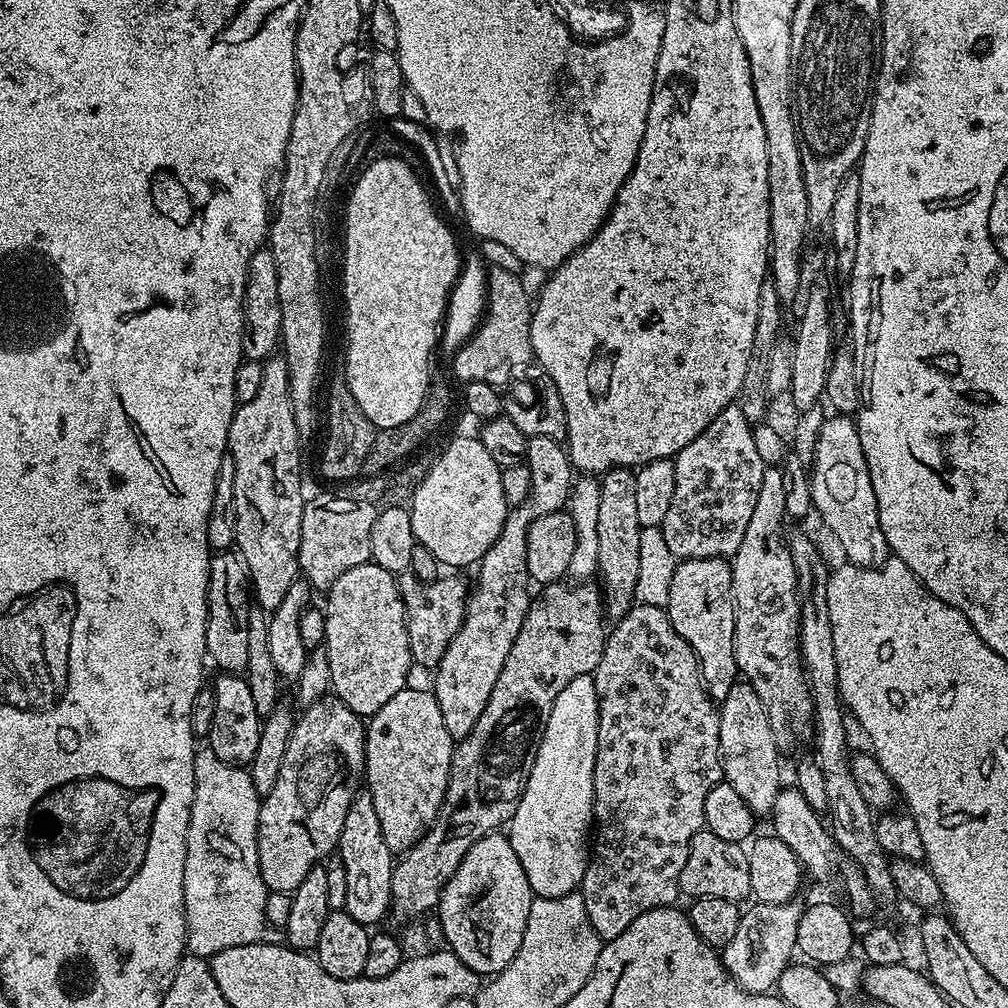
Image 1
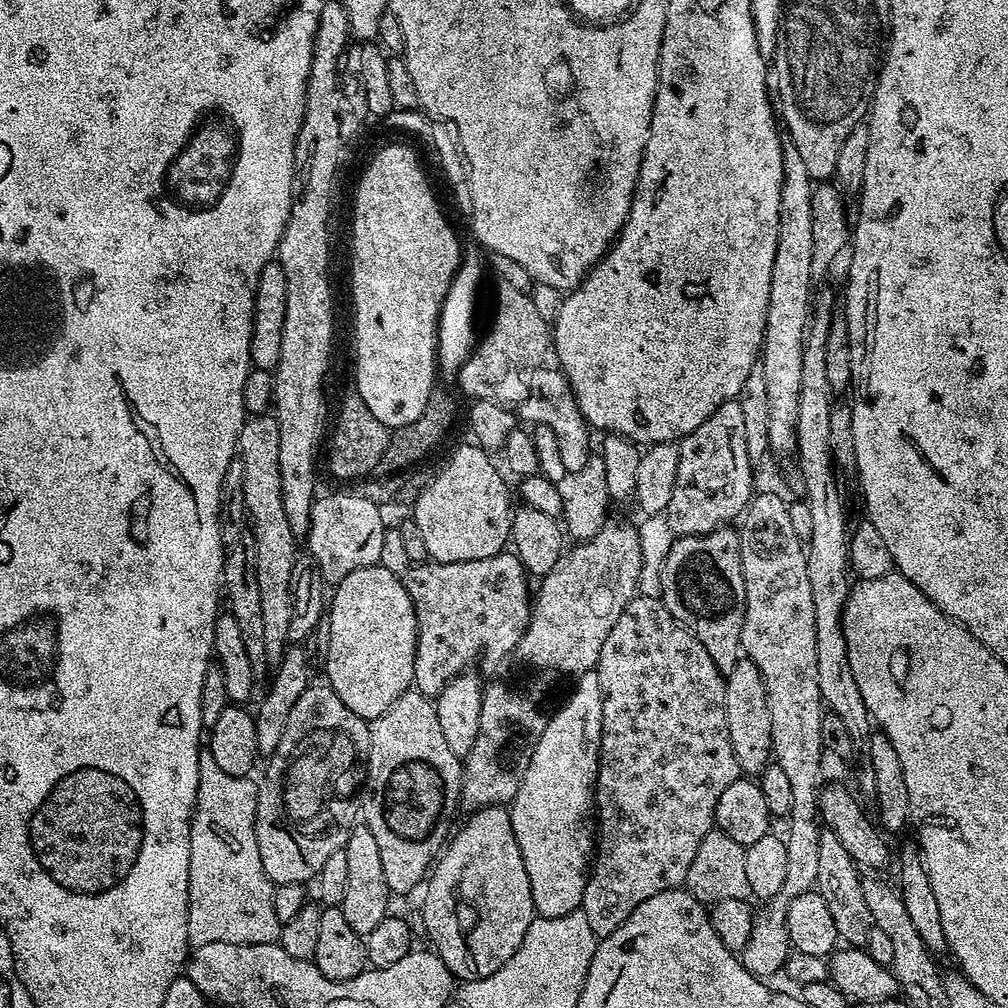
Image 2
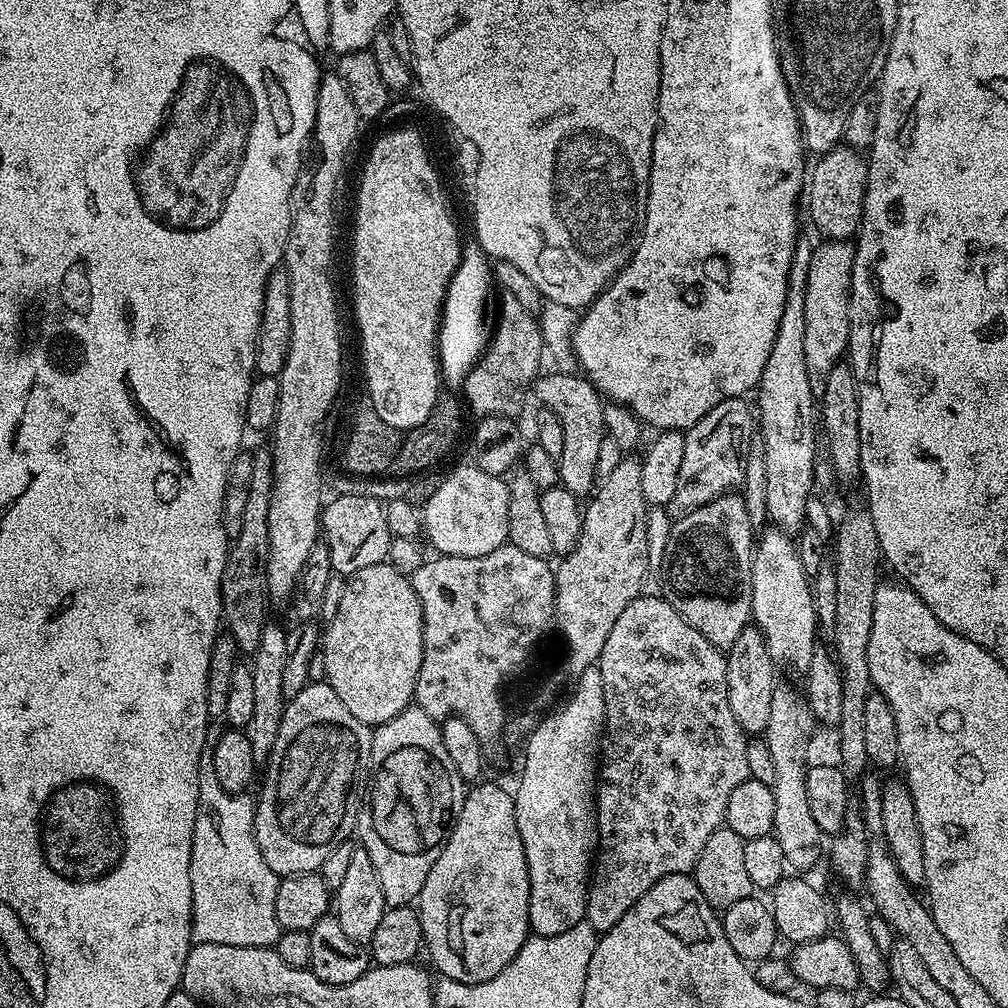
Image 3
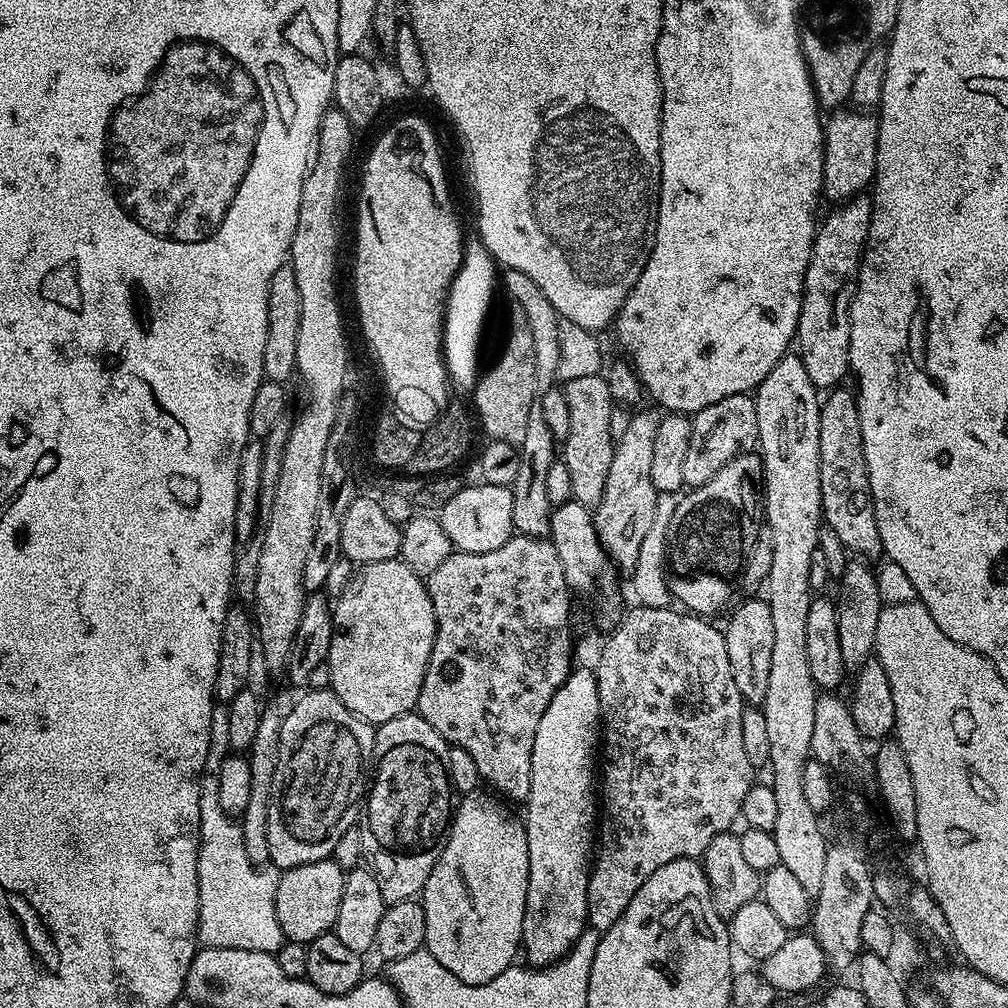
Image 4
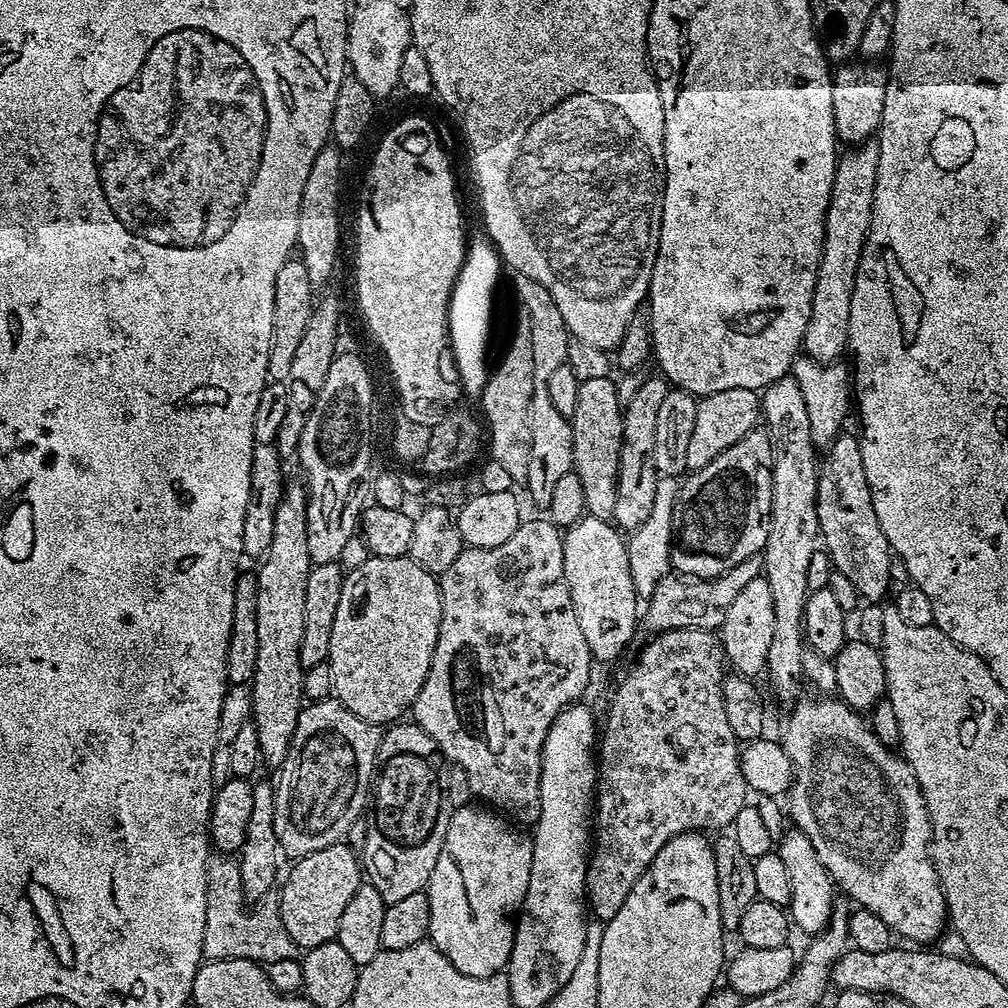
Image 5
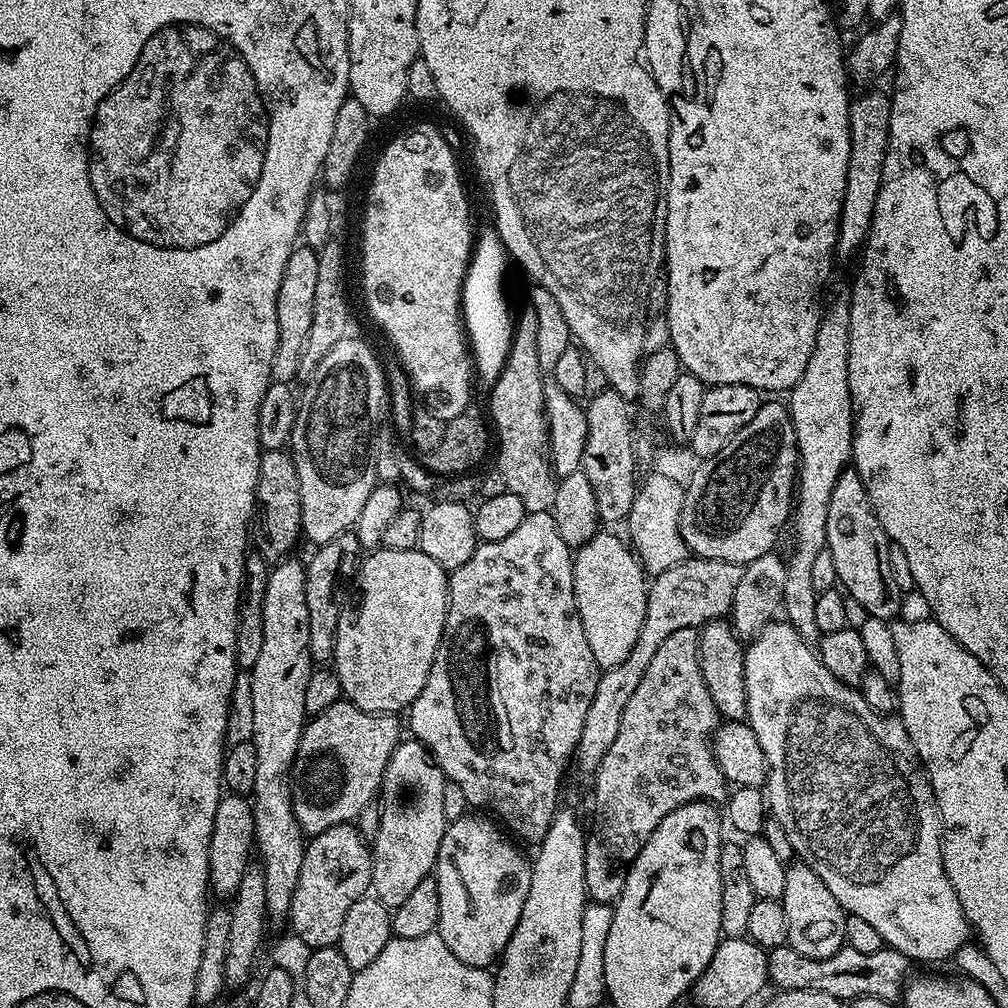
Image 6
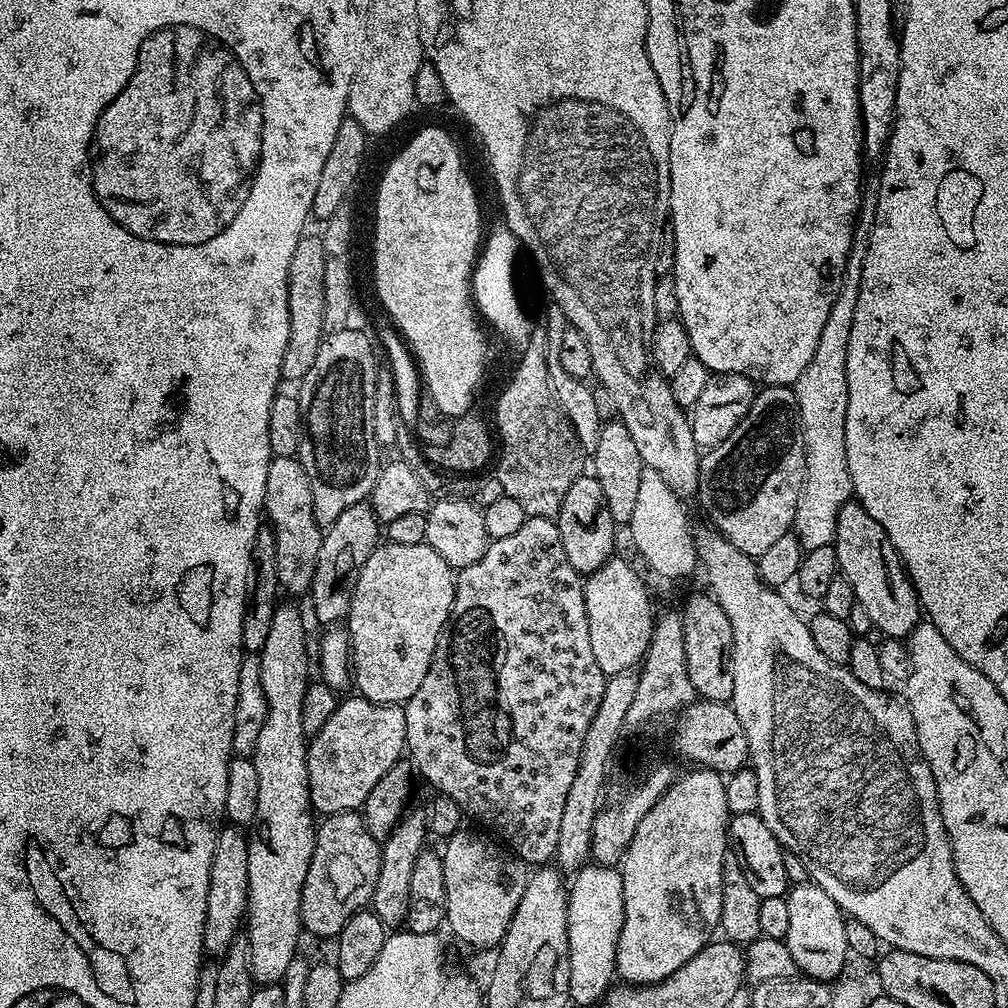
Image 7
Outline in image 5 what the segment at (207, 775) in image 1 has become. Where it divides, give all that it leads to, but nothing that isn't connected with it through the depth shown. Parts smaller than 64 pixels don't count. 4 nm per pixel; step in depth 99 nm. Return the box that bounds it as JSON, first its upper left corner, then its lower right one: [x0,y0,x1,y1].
[202,854,298,965]

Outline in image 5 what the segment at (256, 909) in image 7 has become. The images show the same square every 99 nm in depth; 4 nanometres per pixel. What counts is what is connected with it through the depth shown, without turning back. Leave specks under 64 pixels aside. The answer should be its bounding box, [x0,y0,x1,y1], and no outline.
[250,483,313,770]

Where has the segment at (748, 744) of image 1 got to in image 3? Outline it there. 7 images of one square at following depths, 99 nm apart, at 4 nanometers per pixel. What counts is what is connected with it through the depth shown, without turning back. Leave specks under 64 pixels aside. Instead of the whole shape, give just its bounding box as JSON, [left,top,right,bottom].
[726,626,778,734]

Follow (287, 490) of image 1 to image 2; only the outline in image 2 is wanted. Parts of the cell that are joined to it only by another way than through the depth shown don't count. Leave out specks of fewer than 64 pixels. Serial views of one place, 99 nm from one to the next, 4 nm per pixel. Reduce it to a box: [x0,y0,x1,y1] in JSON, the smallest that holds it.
[238,414,298,666]

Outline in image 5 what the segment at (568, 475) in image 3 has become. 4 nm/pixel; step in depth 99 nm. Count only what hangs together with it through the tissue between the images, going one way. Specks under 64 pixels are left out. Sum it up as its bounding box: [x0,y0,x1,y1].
[570,375,624,521]

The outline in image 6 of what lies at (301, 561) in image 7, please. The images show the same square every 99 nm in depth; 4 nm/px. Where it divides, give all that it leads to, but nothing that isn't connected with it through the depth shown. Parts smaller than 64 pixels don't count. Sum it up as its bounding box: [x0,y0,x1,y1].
[250,450,302,562]

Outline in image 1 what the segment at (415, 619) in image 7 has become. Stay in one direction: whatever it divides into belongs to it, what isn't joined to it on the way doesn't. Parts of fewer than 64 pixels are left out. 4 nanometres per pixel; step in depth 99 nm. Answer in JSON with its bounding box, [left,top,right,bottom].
[322,562,414,718]

